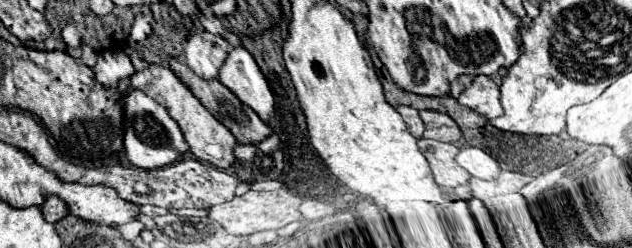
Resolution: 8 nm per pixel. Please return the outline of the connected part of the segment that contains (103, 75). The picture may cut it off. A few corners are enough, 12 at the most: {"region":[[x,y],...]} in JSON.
{"region":[[101,51],[95,81],[109,89],[135,73],[123,51]]}

